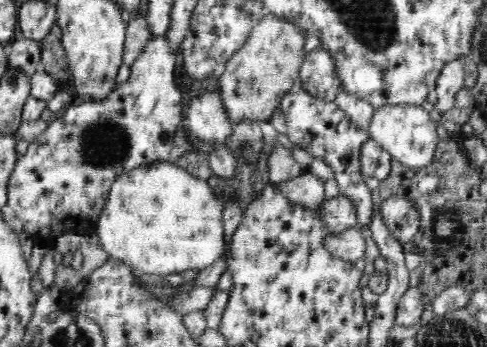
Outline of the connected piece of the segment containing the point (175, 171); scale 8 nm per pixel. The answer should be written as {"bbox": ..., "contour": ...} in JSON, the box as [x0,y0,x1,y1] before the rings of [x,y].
{"bbox":[93,161,227,278],"contour":[[[155,161],[154,163],[134,168],[129,172],[119,175],[118,178],[115,179],[115,182],[111,185],[109,190],[105,206],[103,206],[103,210],[99,215],[93,236],[97,237],[99,243],[103,246],[103,250],[107,252],[109,257],[117,259],[123,264],[127,264],[127,267],[130,267],[137,277],[140,277],[143,274],[155,274],[166,278],[168,275],[181,273],[187,270],[196,269],[201,271],[208,268],[208,266],[211,266],[211,264],[214,264],[217,258],[221,258],[221,254],[223,254],[224,251],[227,251],[227,248],[225,248],[225,241],[223,241],[223,209],[222,200],[215,196],[211,185],[209,185],[206,180],[191,176],[176,163]]]}

